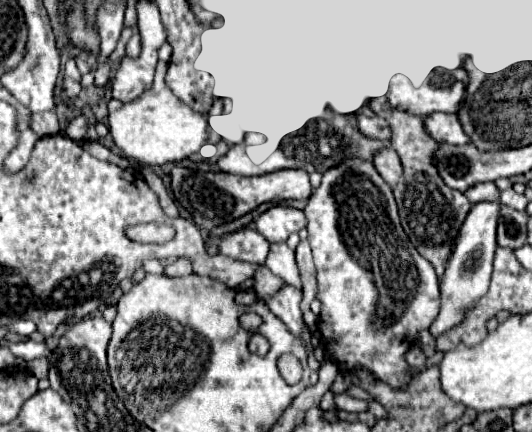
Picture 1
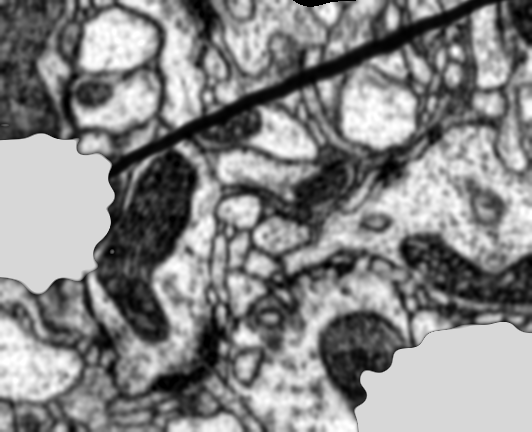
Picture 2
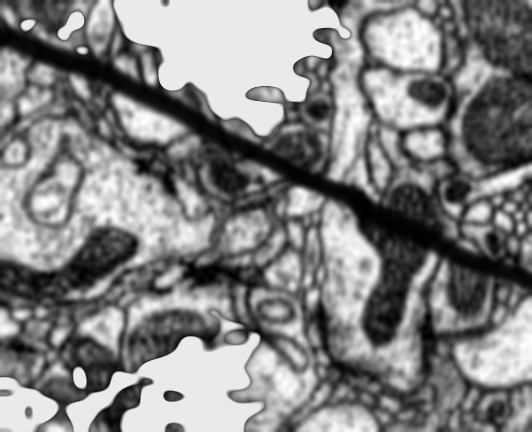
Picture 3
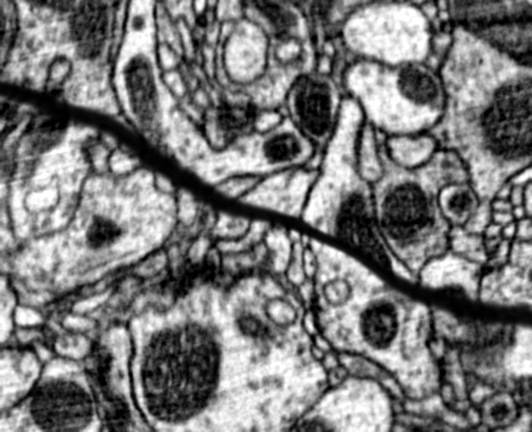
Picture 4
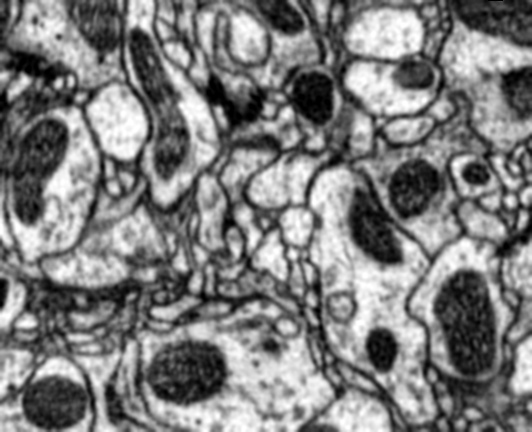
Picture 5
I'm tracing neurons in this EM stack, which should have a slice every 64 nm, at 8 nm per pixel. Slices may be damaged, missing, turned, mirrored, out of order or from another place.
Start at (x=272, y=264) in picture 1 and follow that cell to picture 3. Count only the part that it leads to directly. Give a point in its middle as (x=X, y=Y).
(x=296, y=233)

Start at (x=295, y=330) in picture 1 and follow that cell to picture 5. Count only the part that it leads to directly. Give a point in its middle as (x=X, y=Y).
(x=268, y=259)

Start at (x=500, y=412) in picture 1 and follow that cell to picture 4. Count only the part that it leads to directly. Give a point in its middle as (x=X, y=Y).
(x=499, y=412)

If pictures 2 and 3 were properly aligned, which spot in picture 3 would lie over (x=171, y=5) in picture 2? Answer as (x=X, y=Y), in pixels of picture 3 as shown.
(x=361, y=5)

